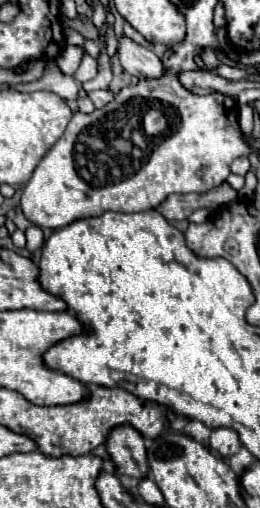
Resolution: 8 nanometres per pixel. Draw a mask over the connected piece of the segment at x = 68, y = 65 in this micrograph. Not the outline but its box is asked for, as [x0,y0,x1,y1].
[59,44,85,76]

